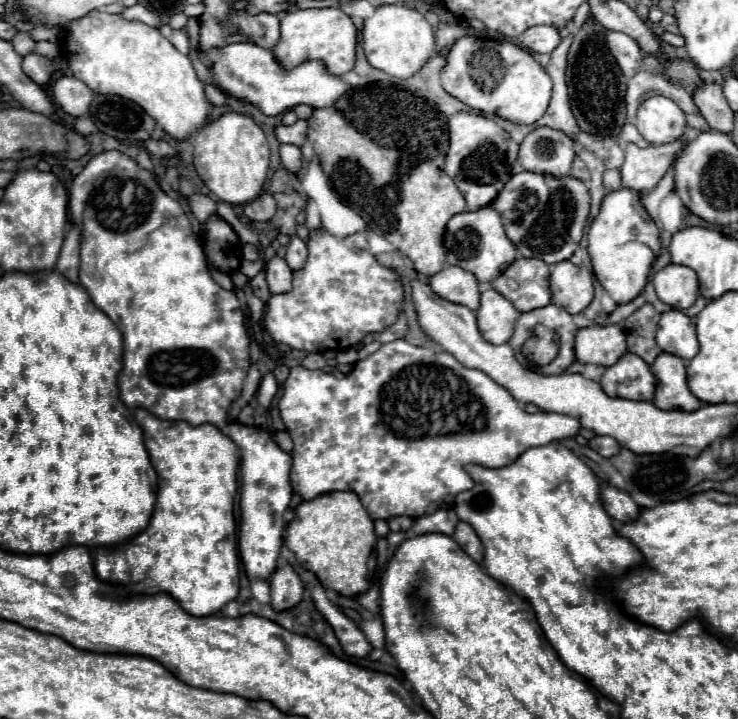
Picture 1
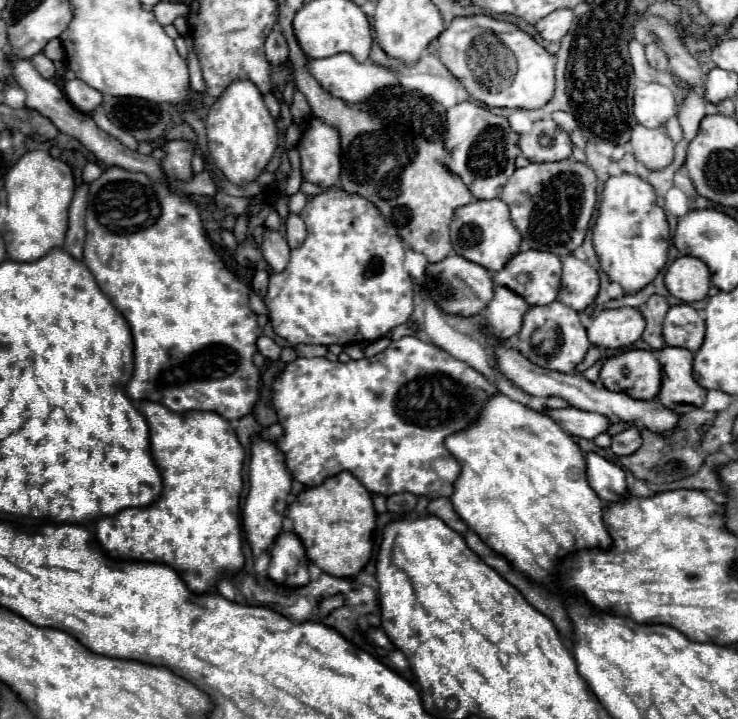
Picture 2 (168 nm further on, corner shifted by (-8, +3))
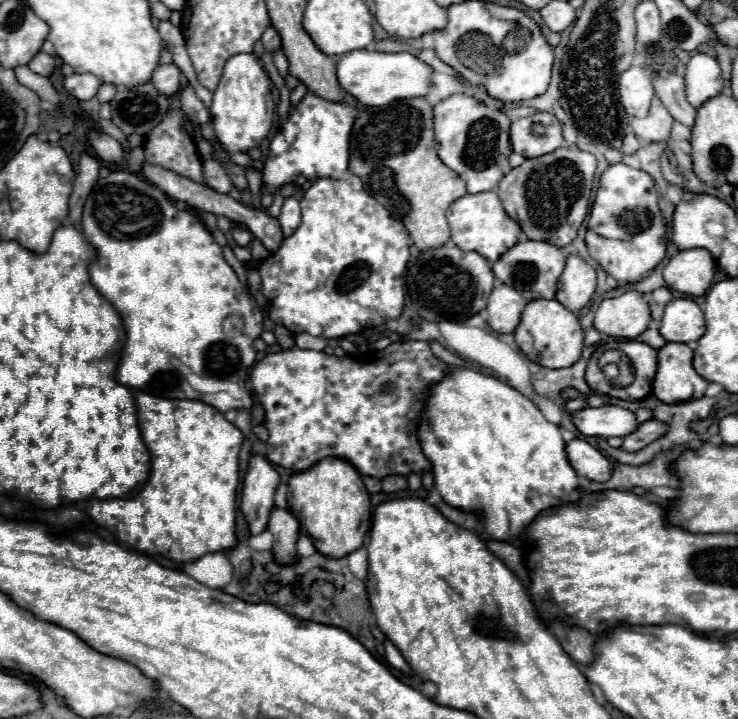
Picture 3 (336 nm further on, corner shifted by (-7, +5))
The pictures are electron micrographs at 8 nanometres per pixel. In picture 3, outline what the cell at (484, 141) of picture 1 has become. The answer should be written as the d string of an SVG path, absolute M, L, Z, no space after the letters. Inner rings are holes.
M455 94L435 106L435 144L443 164L455 170L467 184L467 192L495 190L509 166L511 122L501 110L491 110L467 94Z

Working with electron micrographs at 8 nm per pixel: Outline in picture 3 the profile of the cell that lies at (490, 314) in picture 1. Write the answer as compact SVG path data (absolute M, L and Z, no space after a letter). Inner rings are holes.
M497 284L495 290L489 296L487 304L487 322L493 332L507 334L513 332L521 320L521 312L525 308L527 300L507 284Z

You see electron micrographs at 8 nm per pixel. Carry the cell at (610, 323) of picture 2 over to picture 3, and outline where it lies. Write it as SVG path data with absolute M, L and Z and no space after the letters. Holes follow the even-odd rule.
M625 292L619 298L603 300L595 312L595 330L613 338L637 338L651 322L647 298L639 292Z

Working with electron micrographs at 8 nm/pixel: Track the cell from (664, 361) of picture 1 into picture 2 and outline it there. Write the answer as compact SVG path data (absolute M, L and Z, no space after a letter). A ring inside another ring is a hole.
M672 346L662 348L658 362L662 364L664 376L658 398L666 408L678 404L692 404L692 406L704 404L706 390L694 380L692 360L694 356L686 348L672 348Z

